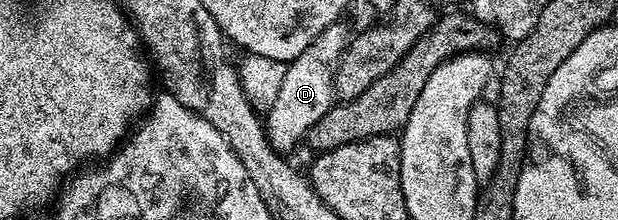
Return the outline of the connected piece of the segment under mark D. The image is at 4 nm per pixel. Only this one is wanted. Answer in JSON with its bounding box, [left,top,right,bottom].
[265,21,352,155]

